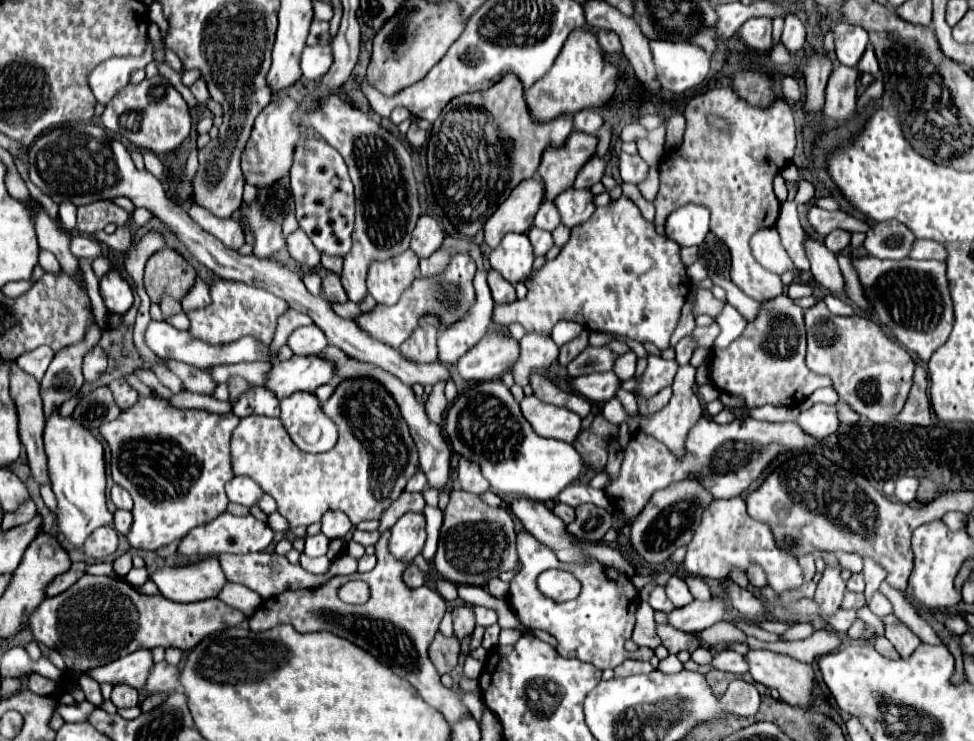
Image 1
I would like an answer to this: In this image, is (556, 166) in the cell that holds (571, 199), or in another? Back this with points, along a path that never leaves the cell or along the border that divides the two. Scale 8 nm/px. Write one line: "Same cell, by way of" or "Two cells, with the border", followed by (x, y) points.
Two cells, with the border (553, 201), (556, 199), (557, 195), (560, 195), (562, 192), (564, 192), (564, 190), (570, 189), (572, 187)

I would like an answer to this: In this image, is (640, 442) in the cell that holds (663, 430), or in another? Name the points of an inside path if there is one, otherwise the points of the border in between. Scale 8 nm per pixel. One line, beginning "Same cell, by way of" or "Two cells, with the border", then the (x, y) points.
Two cells, with the border (633, 429), (635, 431), (647, 431), (647, 433), (655, 436), (660, 442), (663, 442), (676, 456), (683, 456), (686, 436), (690, 428), (703, 415)

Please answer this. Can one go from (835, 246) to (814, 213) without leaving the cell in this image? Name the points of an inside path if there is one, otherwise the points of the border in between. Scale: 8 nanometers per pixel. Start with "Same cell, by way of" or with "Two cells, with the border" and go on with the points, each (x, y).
Two cells, with the border (824, 238), (828, 236), (830, 232), (833, 232), (837, 229), (845, 230), (846, 232), (851, 233)

